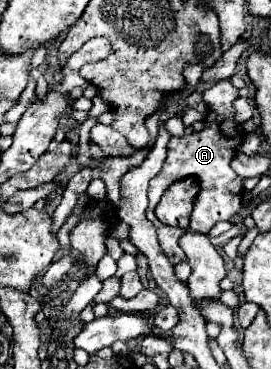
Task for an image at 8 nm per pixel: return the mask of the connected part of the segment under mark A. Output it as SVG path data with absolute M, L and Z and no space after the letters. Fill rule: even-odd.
M219 81L203 93L203 99L209 105L205 129L199 133L197 131L185 133L185 137L171 137L171 145L169 145L169 153L163 163L163 169L157 177L153 177L149 181L149 191L147 191L147 195L149 195L147 219L155 225L161 251L167 255L167 259L171 261L173 267L187 259L179 247L179 237L185 233L185 229L165 225L155 217L155 207L157 207L161 195L165 193L165 189L173 181L183 179L183 177L195 177L201 183L201 191L197 195L193 215L191 215L191 221L187 227L193 233L207 233L215 223L229 221L235 213L239 213L241 199L243 199L243 187L241 187L243 179L231 169L231 159L237 153L235 149L243 141L243 133L237 131L237 123L233 121L233 101L237 99L237 89L229 81Z

